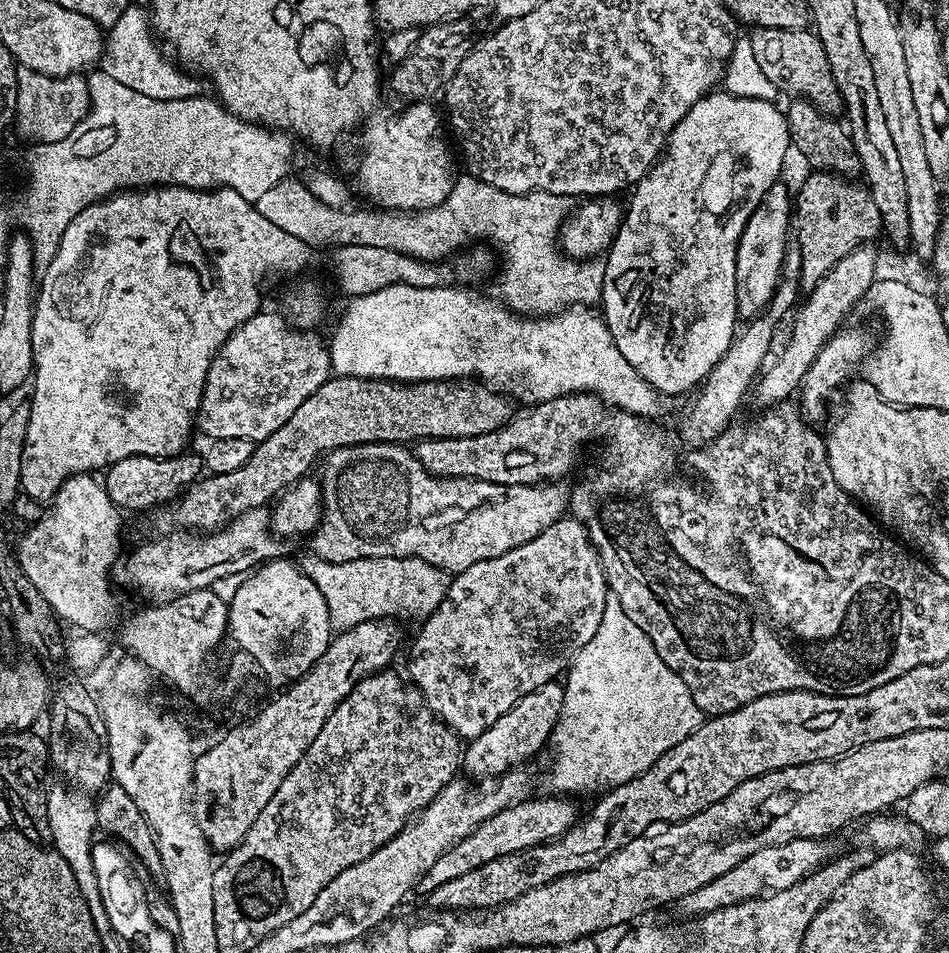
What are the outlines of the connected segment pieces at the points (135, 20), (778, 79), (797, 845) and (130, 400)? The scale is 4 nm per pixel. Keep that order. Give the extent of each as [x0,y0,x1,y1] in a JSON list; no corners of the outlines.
[[98,6,205,101],[751,28,841,114],[676,839,836,918],[19,186,313,502]]

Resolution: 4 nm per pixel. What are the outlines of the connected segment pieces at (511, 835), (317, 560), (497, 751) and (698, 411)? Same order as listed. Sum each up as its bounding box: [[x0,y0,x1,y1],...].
[[419,794,578,894],[298,554,449,633],[461,680,564,780],[684,247,801,446]]

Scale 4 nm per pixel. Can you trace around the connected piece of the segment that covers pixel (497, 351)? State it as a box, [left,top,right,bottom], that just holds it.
[330,284,685,418]

